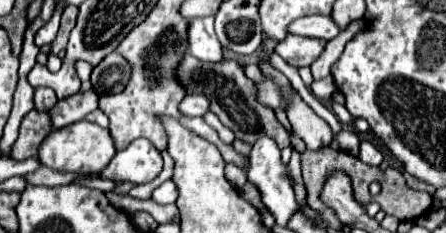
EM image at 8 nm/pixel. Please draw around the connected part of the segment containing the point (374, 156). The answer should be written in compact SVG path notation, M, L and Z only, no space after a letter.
M361 141L361 153L359 153L359 159L367 165L381 165L383 163L383 155L369 143L369 141Z

